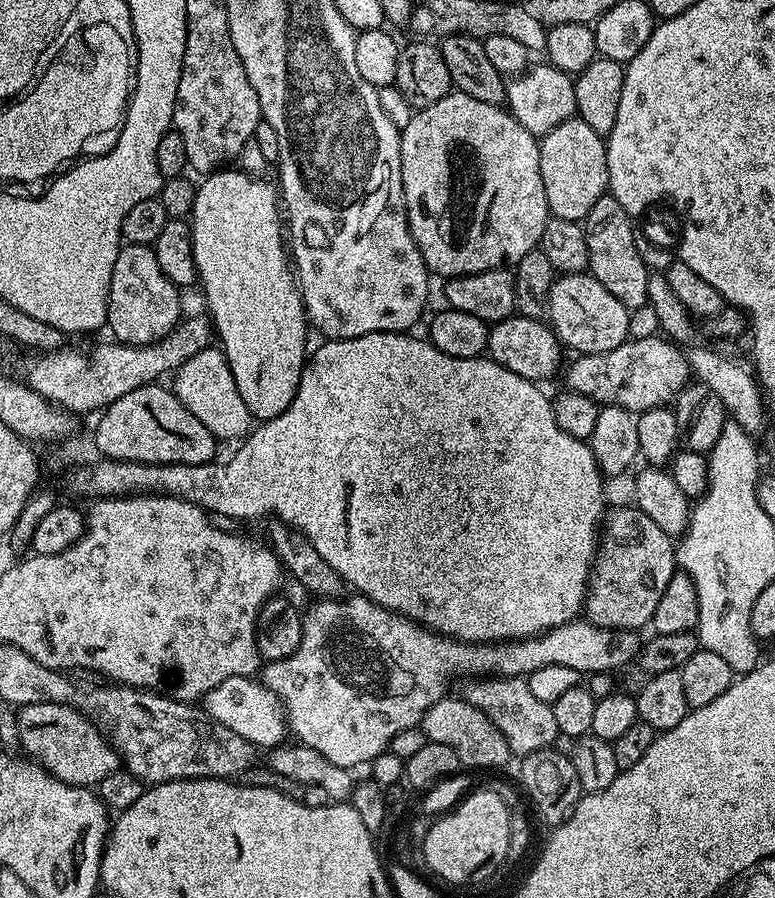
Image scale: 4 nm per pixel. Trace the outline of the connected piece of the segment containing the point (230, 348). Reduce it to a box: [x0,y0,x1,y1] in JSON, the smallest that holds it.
[190,170,310,422]

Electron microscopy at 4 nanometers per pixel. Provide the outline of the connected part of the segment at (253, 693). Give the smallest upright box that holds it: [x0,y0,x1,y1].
[200,675,288,750]

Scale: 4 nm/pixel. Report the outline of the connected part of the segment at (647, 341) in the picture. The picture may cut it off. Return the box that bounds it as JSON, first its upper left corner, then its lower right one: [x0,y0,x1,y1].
[562,334,690,414]

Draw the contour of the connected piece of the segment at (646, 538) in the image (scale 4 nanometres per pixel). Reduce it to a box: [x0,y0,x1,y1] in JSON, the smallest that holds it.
[583,505,677,629]

